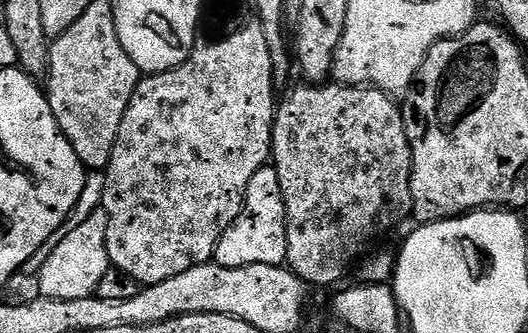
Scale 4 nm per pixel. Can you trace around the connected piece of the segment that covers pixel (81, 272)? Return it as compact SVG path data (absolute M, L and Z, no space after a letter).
M101 209L91 211L51 252L39 271L38 294L45 299L77 301L92 298L105 273L112 266L107 252L109 217Z

